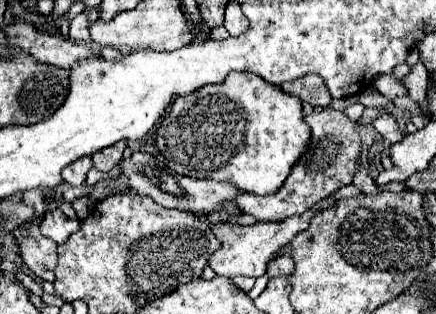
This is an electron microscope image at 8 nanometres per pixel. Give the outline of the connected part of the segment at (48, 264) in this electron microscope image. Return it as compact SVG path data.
M30 220L30 222L26 222L26 224L20 226L20 228L26 228L26 238L22 240L20 256L22 256L24 264L26 264L38 278L48 280L48 282L54 282L54 268L56 268L56 262L58 262L58 256L56 256L56 242L52 242L52 240L48 240L48 238L42 238L38 224L40 224L40 222Z

